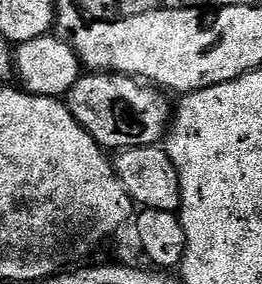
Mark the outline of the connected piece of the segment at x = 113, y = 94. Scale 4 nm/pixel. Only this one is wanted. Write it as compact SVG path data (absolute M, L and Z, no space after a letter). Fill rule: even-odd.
M114 72L81 75L65 97L73 117L107 151L156 146L166 134L171 104L153 87Z

